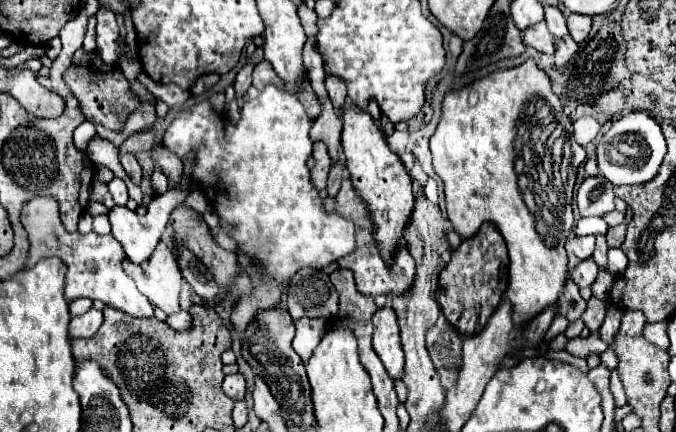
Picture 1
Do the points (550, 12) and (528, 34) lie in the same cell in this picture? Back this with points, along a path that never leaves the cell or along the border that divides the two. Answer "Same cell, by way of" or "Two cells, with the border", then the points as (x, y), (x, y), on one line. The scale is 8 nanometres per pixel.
Two cells, with the border (544, 20), (546, 21), (549, 31), (556, 37), (556, 39)

